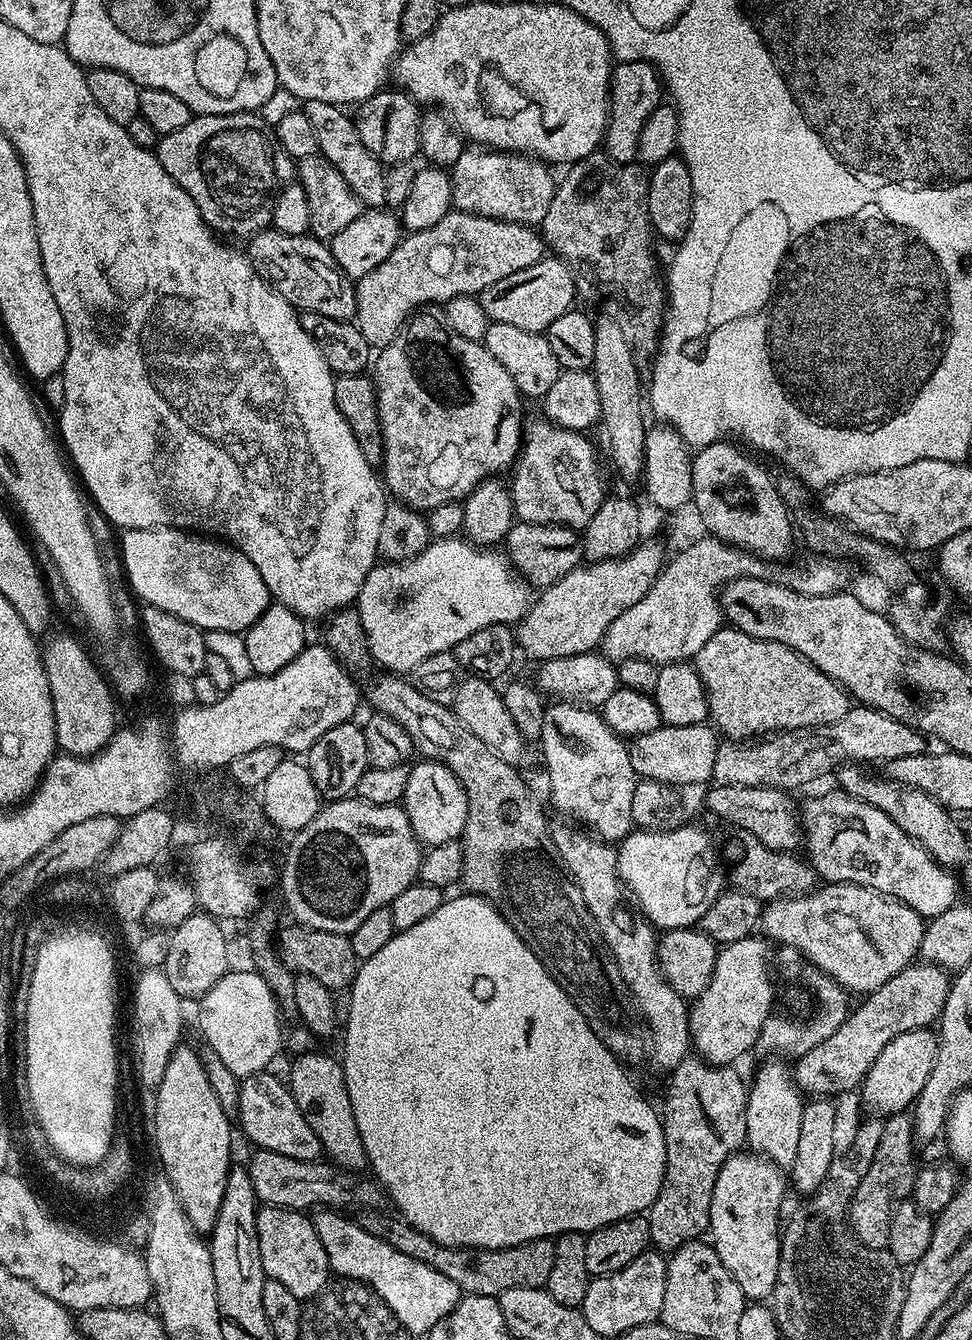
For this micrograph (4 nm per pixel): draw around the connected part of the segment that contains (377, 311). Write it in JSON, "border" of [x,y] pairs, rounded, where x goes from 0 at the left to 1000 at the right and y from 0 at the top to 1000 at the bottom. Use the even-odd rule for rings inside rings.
{"border":[[[466,157],[458,160],[455,166],[447,166],[447,169],[438,172],[420,173],[413,178],[405,190],[401,190],[401,193],[393,196],[393,199],[385,199],[381,204],[365,210],[365,243],[372,252],[377,252],[380,258],[394,258],[406,252],[422,237],[437,228],[453,228],[458,224],[472,221],[490,221],[498,218],[500,213],[508,213],[508,210],[516,210],[516,207],[525,207],[525,204],[533,204],[533,201],[549,199],[549,196],[561,193],[561,191],[559,175],[550,169]]]}

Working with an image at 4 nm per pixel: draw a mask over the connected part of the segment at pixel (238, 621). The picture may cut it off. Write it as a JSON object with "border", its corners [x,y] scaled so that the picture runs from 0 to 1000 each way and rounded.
{"border":[[[134,394],[122,401],[121,407],[131,438],[148,447],[151,453],[171,455],[210,472],[250,472],[276,454],[276,438],[270,428],[265,428],[265,422],[234,404],[183,394]]]}

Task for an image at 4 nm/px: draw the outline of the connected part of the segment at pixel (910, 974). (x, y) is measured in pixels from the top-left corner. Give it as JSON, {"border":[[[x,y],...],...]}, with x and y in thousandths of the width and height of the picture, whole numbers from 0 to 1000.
{"border":[[[939,718],[934,722],[929,722],[916,733],[907,733],[901,740],[892,741],[885,750],[878,751],[872,756],[872,759],[866,763],[862,769],[854,772],[848,778],[843,778],[842,781],[833,784],[832,786],[818,792],[817,805],[819,811],[831,819],[860,819],[863,815],[877,815],[886,811],[889,808],[889,803],[895,799],[899,790],[912,781],[912,780],[924,775],[924,772],[932,772],[941,767],[955,767],[966,762],[969,757],[969,751],[973,748],[973,742],[977,734],[976,726],[966,722],[964,719],[952,719],[950,718]]]}

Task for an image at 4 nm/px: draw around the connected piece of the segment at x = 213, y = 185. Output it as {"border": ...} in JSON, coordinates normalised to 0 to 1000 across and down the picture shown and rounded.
{"border":[[[238,84],[227,87],[199,86],[198,90],[187,94],[187,97],[166,101],[158,113],[167,121],[167,127],[171,127],[171,130],[175,130],[175,133],[179,133],[179,136],[183,136],[183,139],[195,145],[215,170],[226,175],[240,173],[252,178],[258,178],[274,170],[284,144],[292,138],[301,137],[307,128],[300,117],[290,112],[283,95],[279,92],[275,93],[263,84]]]}

